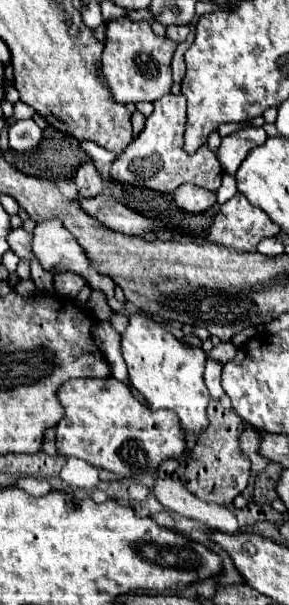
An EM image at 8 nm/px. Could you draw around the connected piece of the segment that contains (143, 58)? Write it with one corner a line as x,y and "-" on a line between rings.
125,17
107,23
107,41
101,59
103,79
117,103
157,101
171,91
171,55
177,49
165,37
155,37
147,21
129,21

